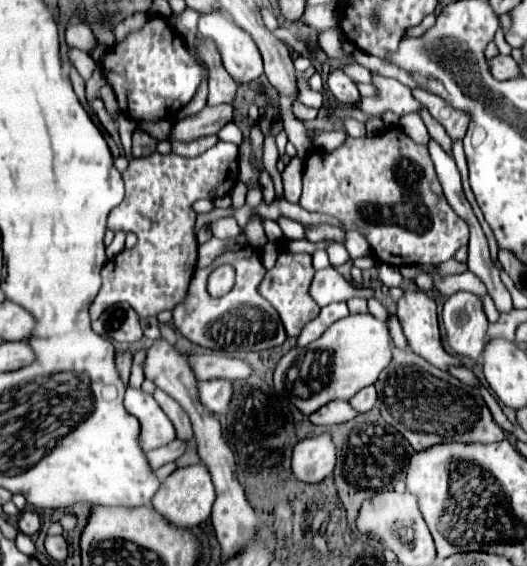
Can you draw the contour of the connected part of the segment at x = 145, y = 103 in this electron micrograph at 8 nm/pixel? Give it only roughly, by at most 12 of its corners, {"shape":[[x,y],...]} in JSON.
{"shape":[[164,18],[102,68],[136,122],[174,116],[204,78]]}

